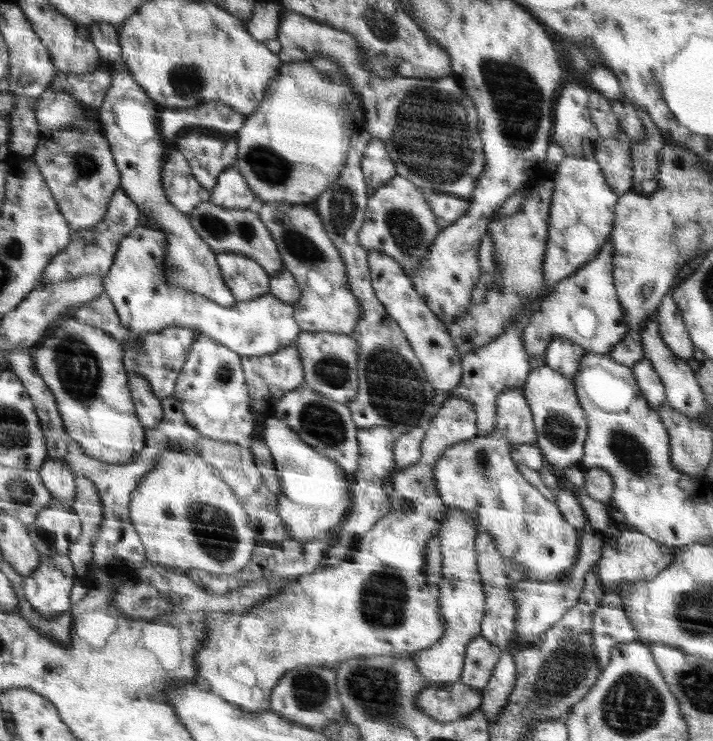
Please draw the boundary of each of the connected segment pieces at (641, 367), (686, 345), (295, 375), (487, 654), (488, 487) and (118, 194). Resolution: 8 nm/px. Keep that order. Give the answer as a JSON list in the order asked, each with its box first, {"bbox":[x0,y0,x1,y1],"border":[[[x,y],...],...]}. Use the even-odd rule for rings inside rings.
[{"bbox":[632,358,665,409],"border":[[[642,358],[632,367],[633,374],[636,376],[637,383],[640,384],[642,396],[650,409],[660,409],[665,404],[665,386],[661,382],[653,363],[649,359]]]},{"bbox":[656,294,696,362],"border":[[[670,294],[663,300],[661,307],[656,310],[657,322],[660,324],[661,335],[666,346],[680,358],[694,362],[696,347],[690,338],[684,316]]]},{"bbox":[241,344,305,420],"border":[[[296,344],[264,357],[241,357],[241,366],[252,397],[252,412],[262,420],[274,417],[277,402],[305,382],[305,367]]]},{"bbox":[461,636,502,692],"border":[[[482,636],[474,638],[468,645],[468,656],[465,657],[464,675],[461,681],[478,692],[486,688],[502,651]]]},{"bbox":[434,387,580,581],"border":[[[513,387],[498,395],[496,399],[496,422],[495,428],[496,433],[494,435],[476,436],[471,438],[469,441],[462,441],[453,445],[452,448],[445,450],[445,454],[442,454],[441,460],[434,466],[434,482],[437,483],[437,489],[440,491],[442,500],[445,502],[446,507],[456,507],[456,509],[462,509],[465,514],[473,519],[474,526],[477,527],[479,533],[490,533],[496,539],[498,550],[507,558],[512,559],[514,563],[520,563],[530,580],[536,581],[560,581],[562,578],[567,578],[570,569],[573,568],[574,564],[577,564],[577,558],[580,554],[580,533],[579,530],[575,529],[572,525],[566,522],[564,516],[561,514],[561,509],[556,502],[547,499],[545,495],[540,493],[530,482],[528,482],[516,467],[512,457],[512,450],[514,444],[537,444],[537,427],[533,421],[533,411],[529,406],[529,401],[525,397],[525,390],[522,387]]]},{"bbox":[37,186,141,287],"border":[[[121,186],[118,187],[110,199],[104,218],[98,224],[89,229],[72,230],[69,246],[50,262],[37,287],[44,283],[66,282],[69,278],[77,278],[84,274],[100,274],[104,277],[116,261],[122,240],[133,233],[133,229],[137,228],[140,220],[141,210],[138,210],[138,205]]]}]

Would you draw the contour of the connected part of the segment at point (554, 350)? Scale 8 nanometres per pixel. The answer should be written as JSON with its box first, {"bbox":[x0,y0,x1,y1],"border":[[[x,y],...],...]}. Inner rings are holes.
{"bbox":[544,338,586,382],"border":[[[552,338],[544,352],[544,364],[574,382],[580,371],[580,360],[586,352],[583,346],[573,343],[571,339]]]}

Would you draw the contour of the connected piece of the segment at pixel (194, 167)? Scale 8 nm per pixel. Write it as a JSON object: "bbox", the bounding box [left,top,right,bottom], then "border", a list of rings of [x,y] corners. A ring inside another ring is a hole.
{"bbox":[178,132,237,189],"border":[[[192,132],[185,136],[180,136],[178,148],[190,165],[193,177],[207,189],[214,188],[218,176],[232,167],[237,161],[237,142],[236,138],[232,140],[220,139],[212,136],[204,136],[204,134],[198,134]]]}

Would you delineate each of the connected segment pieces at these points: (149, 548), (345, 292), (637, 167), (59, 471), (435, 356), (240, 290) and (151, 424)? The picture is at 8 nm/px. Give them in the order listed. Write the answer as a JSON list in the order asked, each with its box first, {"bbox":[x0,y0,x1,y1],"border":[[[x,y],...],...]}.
[{"bbox":[129,447,258,575],"border":[[[175,447],[162,454],[157,468],[138,482],[129,504],[129,514],[141,535],[146,562],[170,566],[170,570],[179,573],[190,569],[207,570],[219,575],[240,573],[248,567],[258,543],[256,532],[249,525],[248,511],[240,504],[232,488],[220,478],[218,470],[208,464],[205,458],[182,454],[182,450]]]},{"bbox":[253,202,363,335],"border":[[[266,202],[266,204],[257,204],[253,208],[272,231],[273,239],[276,240],[277,246],[280,248],[281,258],[284,259],[285,273],[292,274],[295,282],[300,286],[300,299],[292,306],[301,330],[347,335],[356,332],[356,328],[363,318],[363,305],[354,294],[352,287],[349,286],[348,267],[345,265],[345,260],[342,259],[336,244],[329,238],[321,215],[306,205],[284,204],[284,202]]]},{"bbox":[630,107,665,194],"border":[[[642,107],[636,108],[640,120],[644,124],[646,137],[644,141],[630,145],[630,158],[632,158],[633,175],[630,192],[650,194],[658,188],[658,165],[660,162],[660,149],[665,145],[660,129],[650,121],[648,113]]]},{"bbox":[39,459,77,507],"border":[[[49,459],[39,469],[44,486],[53,496],[53,502],[72,507],[77,498],[76,476],[71,468],[58,459]]]},{"bbox":[368,249,463,393],"border":[[[375,249],[369,251],[368,257],[369,270],[372,272],[371,285],[376,291],[377,299],[388,312],[388,317],[401,327],[409,345],[413,347],[417,358],[424,367],[428,382],[432,384],[436,392],[454,393],[454,390],[460,385],[463,374],[462,360],[456,350],[456,344],[448,336],[444,322],[432,314],[424,300],[420,298],[420,294],[414,290],[409,276],[394,258]]]},{"bbox":[217,254,272,302],"border":[[[217,254],[218,267],[238,302],[272,293],[270,275],[255,259],[242,254]]]},{"bbox":[129,372,164,429],"border":[[[132,372],[129,376],[129,387],[132,391],[133,402],[136,404],[137,417],[145,428],[156,429],[164,420],[162,404],[154,394],[148,380]]]}]

